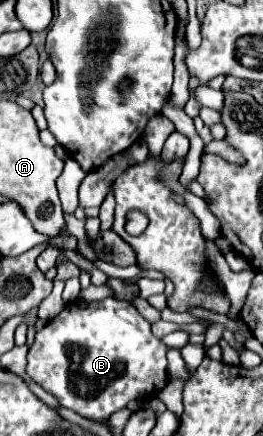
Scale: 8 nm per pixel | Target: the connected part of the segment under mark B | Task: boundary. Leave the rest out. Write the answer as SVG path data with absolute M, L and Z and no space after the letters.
M106 298L100 302L76 300L50 320L28 350L28 376L50 392L62 406L78 412L84 418L108 420L110 414L122 410L130 400L146 400L158 394L166 384L166 350L164 344L150 332L150 322L126 300Z

